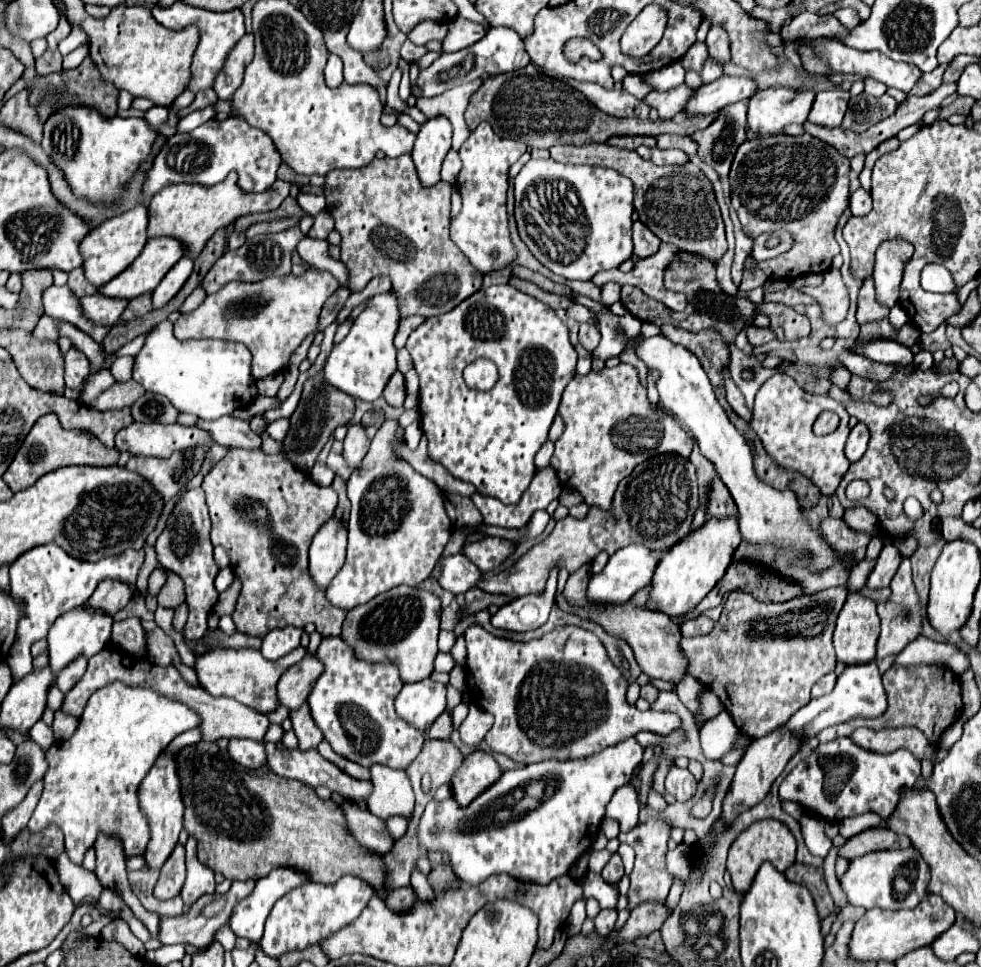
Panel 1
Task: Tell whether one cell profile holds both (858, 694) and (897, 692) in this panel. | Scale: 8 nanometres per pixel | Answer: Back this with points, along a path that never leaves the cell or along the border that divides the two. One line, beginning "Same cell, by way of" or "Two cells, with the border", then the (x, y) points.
Two cells, with the border (817, 736), (824, 728), (829, 728), (842, 722), (849, 722), (854, 718), (874, 719), (882, 716), (887, 710), (888, 703), (881, 675)

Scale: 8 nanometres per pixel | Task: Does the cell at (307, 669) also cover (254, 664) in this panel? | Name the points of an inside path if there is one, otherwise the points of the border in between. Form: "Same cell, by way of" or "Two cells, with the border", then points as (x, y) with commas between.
Two cells, with the border (281, 706), (277, 697), (278, 682), (282, 674), (285, 674), (286, 670), (289, 670), (292, 666), (299, 664), (307, 653)

